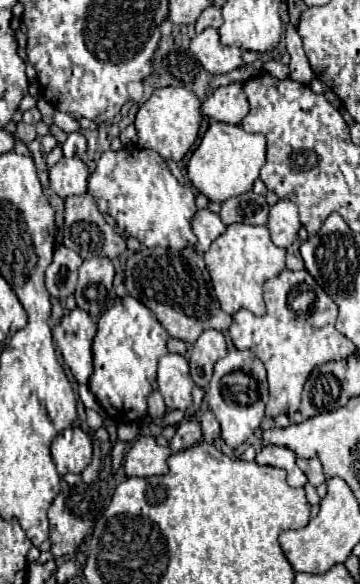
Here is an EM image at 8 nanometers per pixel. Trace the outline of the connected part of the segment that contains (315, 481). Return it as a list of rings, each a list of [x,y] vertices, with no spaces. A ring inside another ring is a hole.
[[[298,459],[296,463],[298,463],[298,467],[304,471],[304,475],[308,477],[308,483],[310,483],[310,485],[318,487],[320,483],[326,481],[326,477],[324,477],[324,473],[322,473],[322,465],[320,465],[318,459]]]

